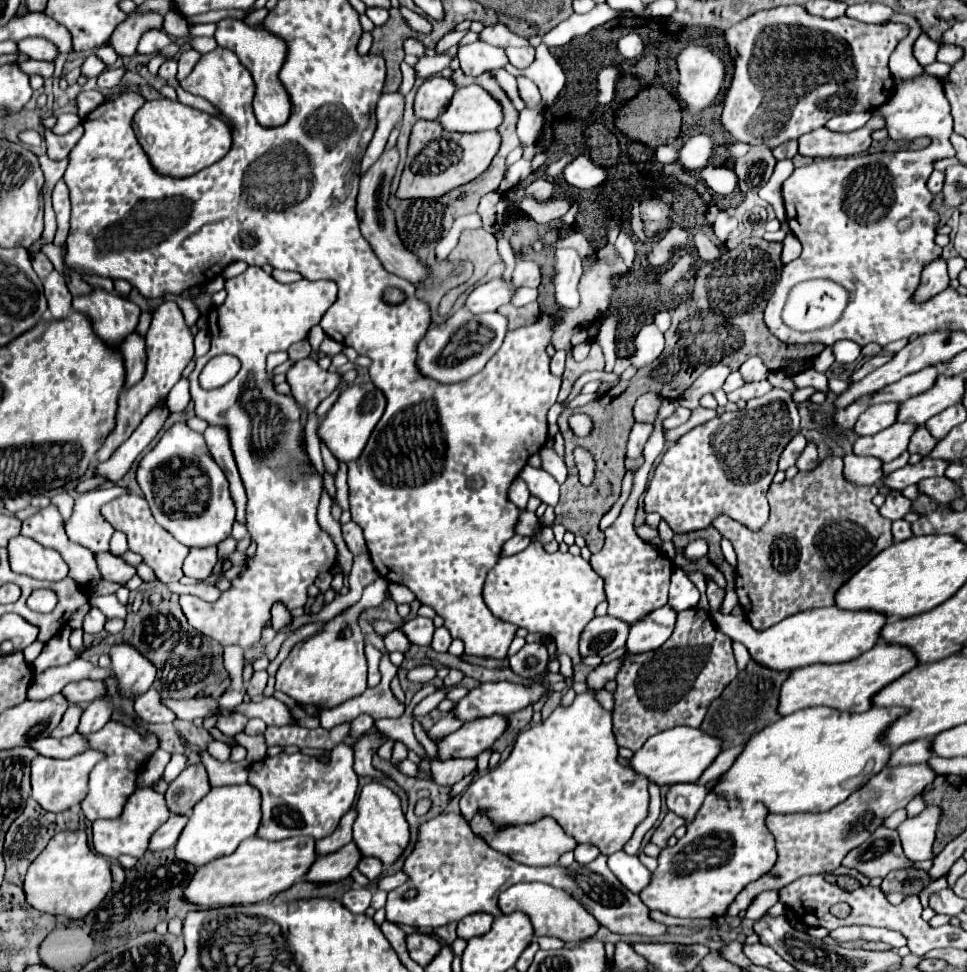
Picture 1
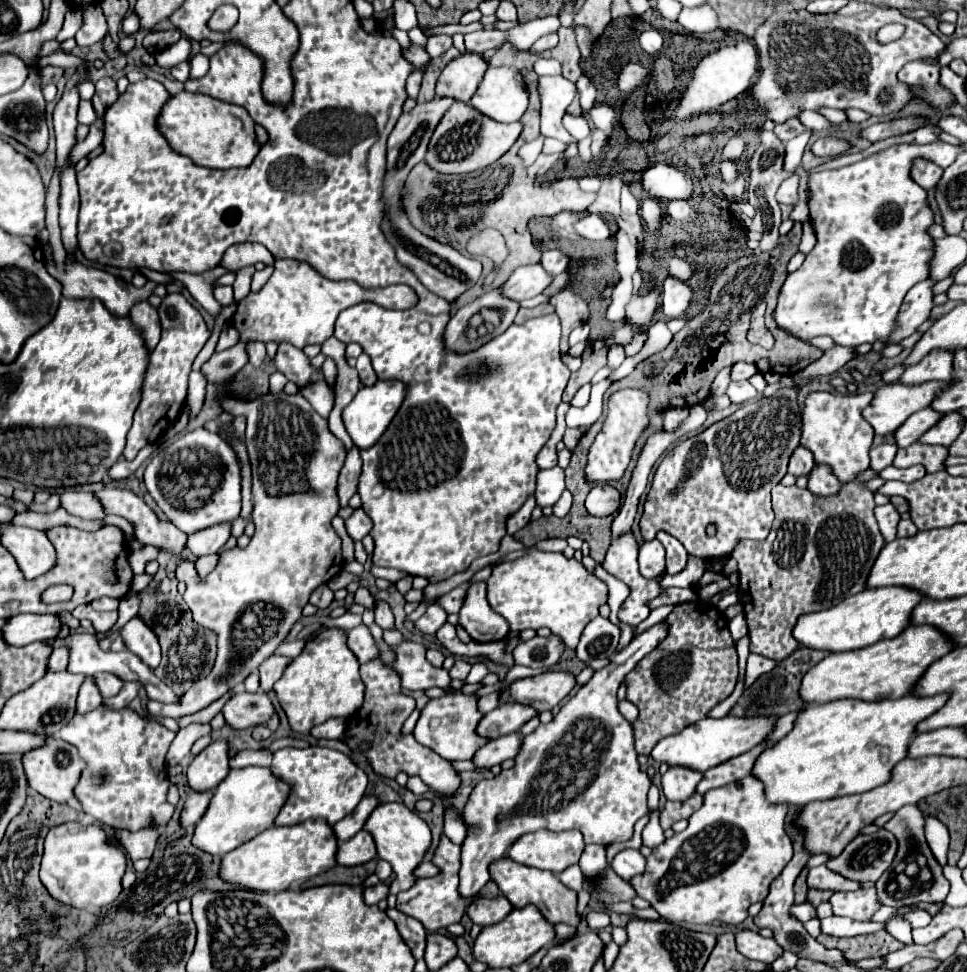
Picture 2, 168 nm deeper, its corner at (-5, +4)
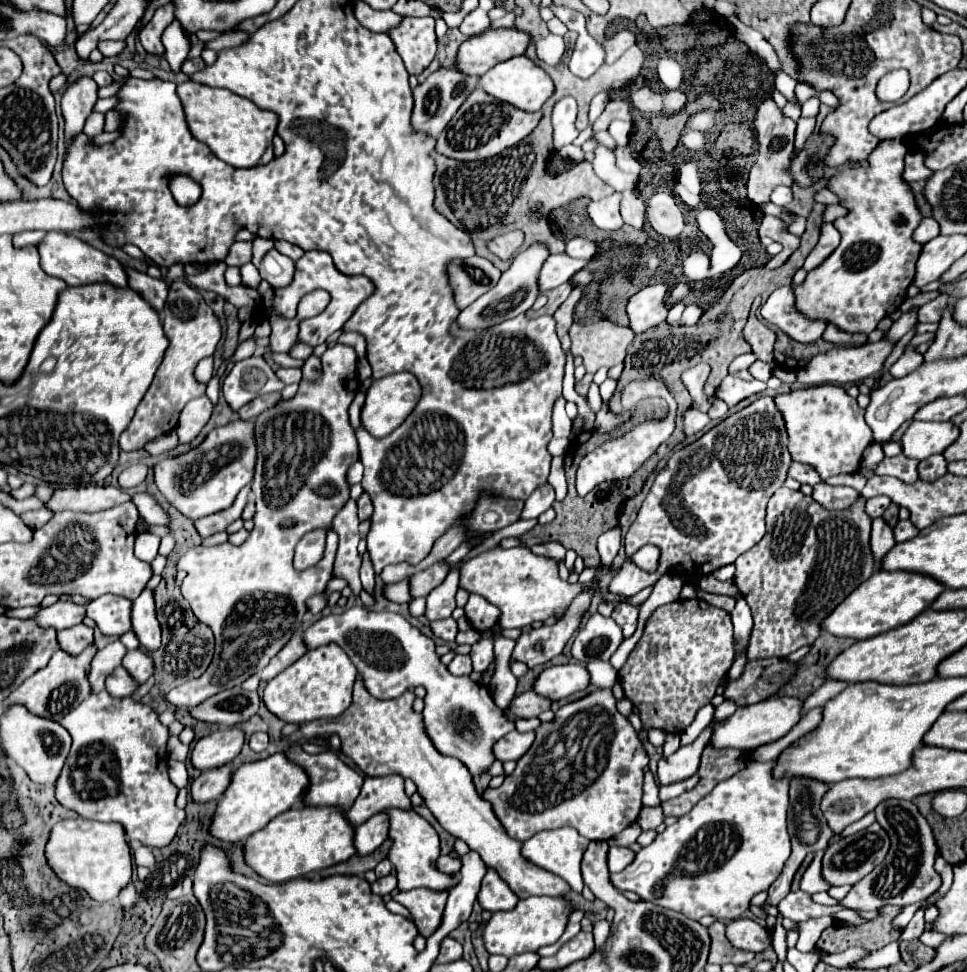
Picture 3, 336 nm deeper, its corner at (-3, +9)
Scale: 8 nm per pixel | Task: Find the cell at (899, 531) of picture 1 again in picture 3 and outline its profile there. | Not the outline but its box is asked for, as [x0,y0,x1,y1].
[895,521,919,543]

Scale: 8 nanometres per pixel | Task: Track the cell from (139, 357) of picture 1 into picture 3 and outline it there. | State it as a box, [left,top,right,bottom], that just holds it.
[125,267,169,311]

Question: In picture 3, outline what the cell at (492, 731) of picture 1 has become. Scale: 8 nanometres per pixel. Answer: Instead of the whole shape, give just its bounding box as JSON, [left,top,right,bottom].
[505,691,549,719]

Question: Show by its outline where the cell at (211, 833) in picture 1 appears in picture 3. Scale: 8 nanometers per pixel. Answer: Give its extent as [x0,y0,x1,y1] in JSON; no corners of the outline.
[211,753,309,843]

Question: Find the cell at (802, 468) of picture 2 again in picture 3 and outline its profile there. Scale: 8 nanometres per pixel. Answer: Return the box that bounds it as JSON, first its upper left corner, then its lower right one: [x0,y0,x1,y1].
[789,463,821,485]

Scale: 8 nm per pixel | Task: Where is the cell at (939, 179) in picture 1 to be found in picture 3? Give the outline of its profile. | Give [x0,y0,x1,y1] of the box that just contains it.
[903,151,933,183]

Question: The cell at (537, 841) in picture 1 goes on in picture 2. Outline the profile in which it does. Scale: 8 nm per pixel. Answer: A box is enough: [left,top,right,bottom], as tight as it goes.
[507,830,585,874]

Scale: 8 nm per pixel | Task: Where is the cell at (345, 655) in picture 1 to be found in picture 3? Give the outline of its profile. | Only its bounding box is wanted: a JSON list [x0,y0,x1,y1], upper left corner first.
[263,645,357,723]

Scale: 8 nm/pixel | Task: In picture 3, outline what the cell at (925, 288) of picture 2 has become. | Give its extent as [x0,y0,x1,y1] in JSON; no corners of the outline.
[797,339,895,385]

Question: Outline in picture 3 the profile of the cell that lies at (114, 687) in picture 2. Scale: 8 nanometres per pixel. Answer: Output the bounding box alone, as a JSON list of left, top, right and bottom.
[107,667,139,697]

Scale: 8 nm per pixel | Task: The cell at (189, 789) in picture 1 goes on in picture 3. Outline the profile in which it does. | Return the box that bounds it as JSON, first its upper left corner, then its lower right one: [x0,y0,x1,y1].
[191,727,245,771]

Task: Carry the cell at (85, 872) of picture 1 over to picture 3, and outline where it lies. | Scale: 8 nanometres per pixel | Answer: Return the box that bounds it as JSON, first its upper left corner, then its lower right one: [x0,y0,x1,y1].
[45,817,131,901]

